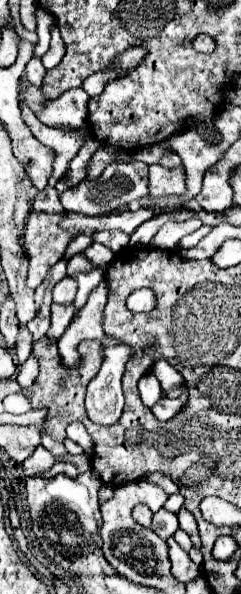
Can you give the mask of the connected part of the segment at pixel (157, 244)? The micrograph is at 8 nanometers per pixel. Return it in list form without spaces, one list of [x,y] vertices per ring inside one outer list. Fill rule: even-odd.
[[[189,218],[185,222],[167,222],[163,228],[159,228],[159,232],[153,236],[153,240],[149,242],[151,248],[161,248],[161,250],[175,250],[177,242],[185,236],[195,232],[197,228],[201,228],[201,220],[199,218]]]

